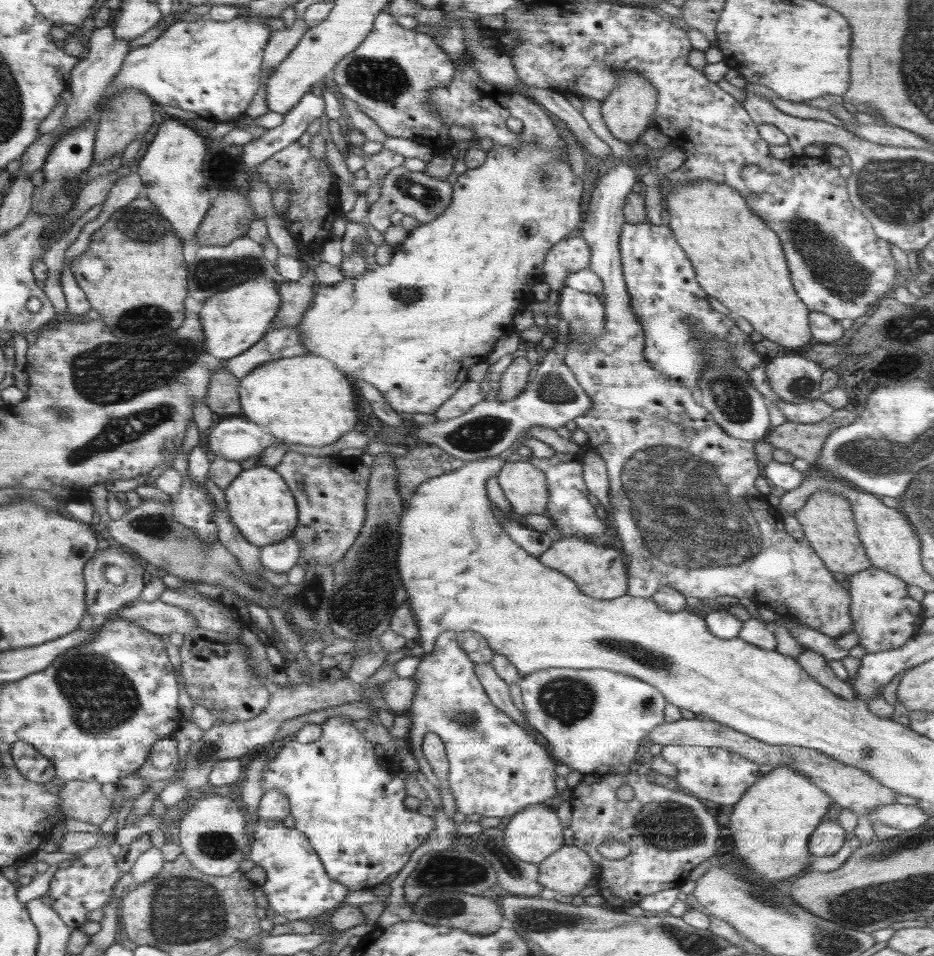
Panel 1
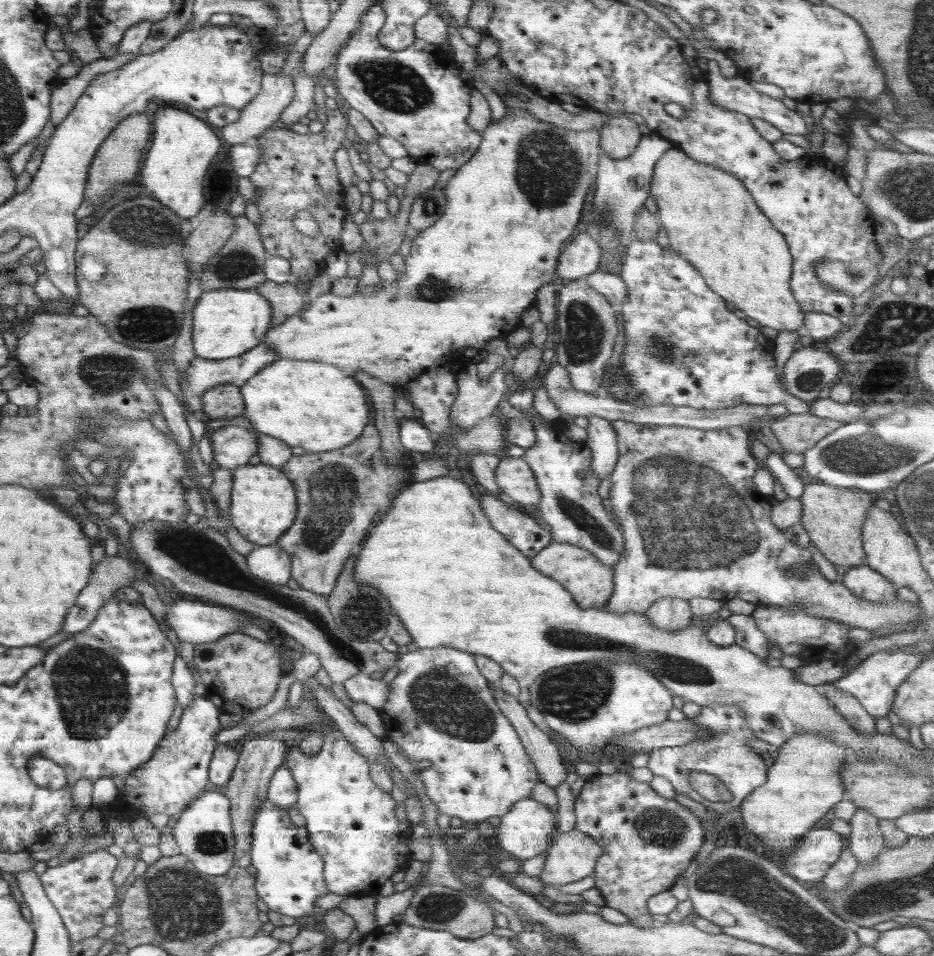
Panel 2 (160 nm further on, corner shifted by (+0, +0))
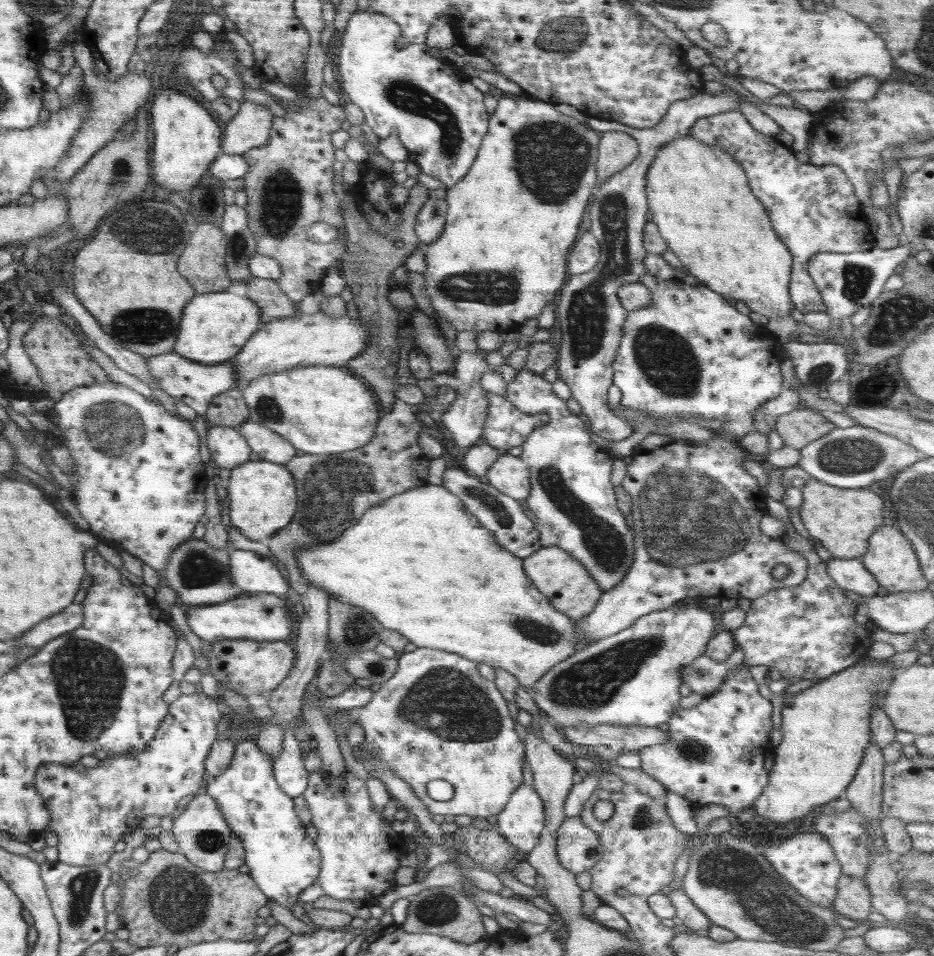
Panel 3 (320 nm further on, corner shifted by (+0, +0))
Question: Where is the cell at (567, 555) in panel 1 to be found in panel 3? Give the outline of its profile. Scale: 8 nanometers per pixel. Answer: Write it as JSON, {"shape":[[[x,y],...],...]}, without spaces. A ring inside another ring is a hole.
{"shape":[[[546,546],[523,559],[523,569],[534,586],[551,602],[551,605],[560,612],[567,614],[575,622],[590,614],[602,591],[598,583],[588,574],[588,571],[572,558],[568,551],[558,546]]]}

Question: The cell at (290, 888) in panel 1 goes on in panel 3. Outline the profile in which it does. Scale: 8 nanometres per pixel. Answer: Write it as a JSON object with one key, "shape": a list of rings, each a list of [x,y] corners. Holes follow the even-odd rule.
{"shape":[[[251,738],[235,748],[231,765],[221,775],[211,777],[204,792],[218,802],[231,833],[241,840],[244,864],[261,892],[268,900],[290,908],[299,901],[300,892],[317,880],[320,851],[296,815],[293,798],[276,782],[268,754],[264,756]]]}

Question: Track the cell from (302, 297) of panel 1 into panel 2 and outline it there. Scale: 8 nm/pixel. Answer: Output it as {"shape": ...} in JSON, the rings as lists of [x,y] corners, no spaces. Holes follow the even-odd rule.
{"shape":[[[267,281],[256,287],[258,294],[261,294],[272,307],[271,326],[275,327],[288,320],[293,314],[299,313],[308,304],[306,291],[296,288],[291,282],[277,284]]]}

